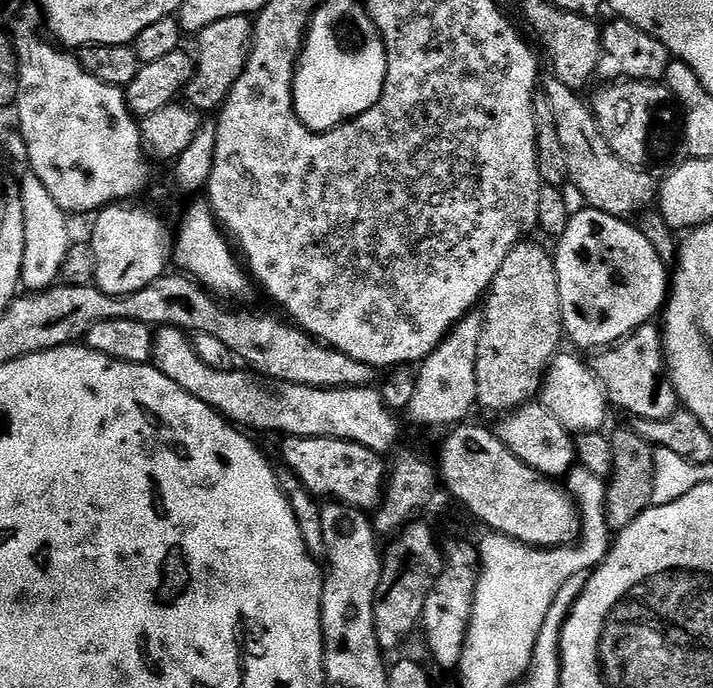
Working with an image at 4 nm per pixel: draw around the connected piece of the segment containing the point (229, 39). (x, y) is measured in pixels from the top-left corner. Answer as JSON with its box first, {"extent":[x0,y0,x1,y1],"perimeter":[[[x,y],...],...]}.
{"extent":[186,15,253,114],"perimeter":[[[251,15],[221,18],[220,21],[206,26],[206,30],[195,33],[196,52],[194,51],[192,82],[186,89],[188,107],[195,108],[201,114],[207,114],[212,111],[215,113],[223,105],[234,82],[238,82],[238,78],[244,72],[252,49],[253,23]]]}

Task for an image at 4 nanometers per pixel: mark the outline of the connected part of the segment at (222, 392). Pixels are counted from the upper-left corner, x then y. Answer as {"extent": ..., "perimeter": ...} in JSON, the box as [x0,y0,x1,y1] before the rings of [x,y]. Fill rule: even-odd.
{"extent":[151,328,400,454],"perimeter":[[[161,328],[155,333],[151,363],[159,372],[166,374],[170,382],[178,382],[186,394],[194,394],[194,398],[206,402],[206,406],[220,413],[225,420],[253,433],[284,432],[285,437],[338,438],[346,442],[358,442],[358,446],[366,446],[381,454],[388,454],[400,440],[400,424],[396,421],[399,419],[389,412],[379,391],[372,386],[311,388],[301,384],[281,383],[272,387],[244,370],[210,370],[210,366],[198,358],[189,333],[181,328]]]}

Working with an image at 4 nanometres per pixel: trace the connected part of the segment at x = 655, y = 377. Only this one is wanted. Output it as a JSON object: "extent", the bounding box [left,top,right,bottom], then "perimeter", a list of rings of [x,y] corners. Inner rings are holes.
{"extent":[590,323,678,420],"perimeter":[[[655,323],[643,324],[631,336],[625,336],[619,344],[603,349],[597,356],[600,357],[591,361],[590,367],[613,409],[621,408],[636,420],[665,420],[677,412],[678,397],[666,371],[662,332]]]}

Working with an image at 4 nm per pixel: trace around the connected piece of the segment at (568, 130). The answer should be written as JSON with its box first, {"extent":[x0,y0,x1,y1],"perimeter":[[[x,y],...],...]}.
{"extent":[542,78,658,218],"perimeter":[[[548,78],[545,84],[543,81],[542,92],[543,88],[544,96],[548,99],[548,112],[552,115],[551,123],[558,134],[558,142],[562,142],[562,154],[566,154],[566,170],[571,187],[576,187],[584,195],[583,203],[621,218],[632,218],[641,209],[651,209],[658,196],[657,181],[652,181],[647,171],[631,168],[612,153],[585,97],[583,100],[580,97],[583,95],[577,89],[562,86],[562,82],[554,78]]]}

